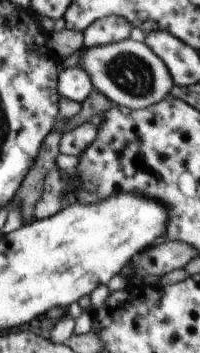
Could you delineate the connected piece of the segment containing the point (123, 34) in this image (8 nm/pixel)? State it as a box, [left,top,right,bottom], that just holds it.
[83,16,132,47]

